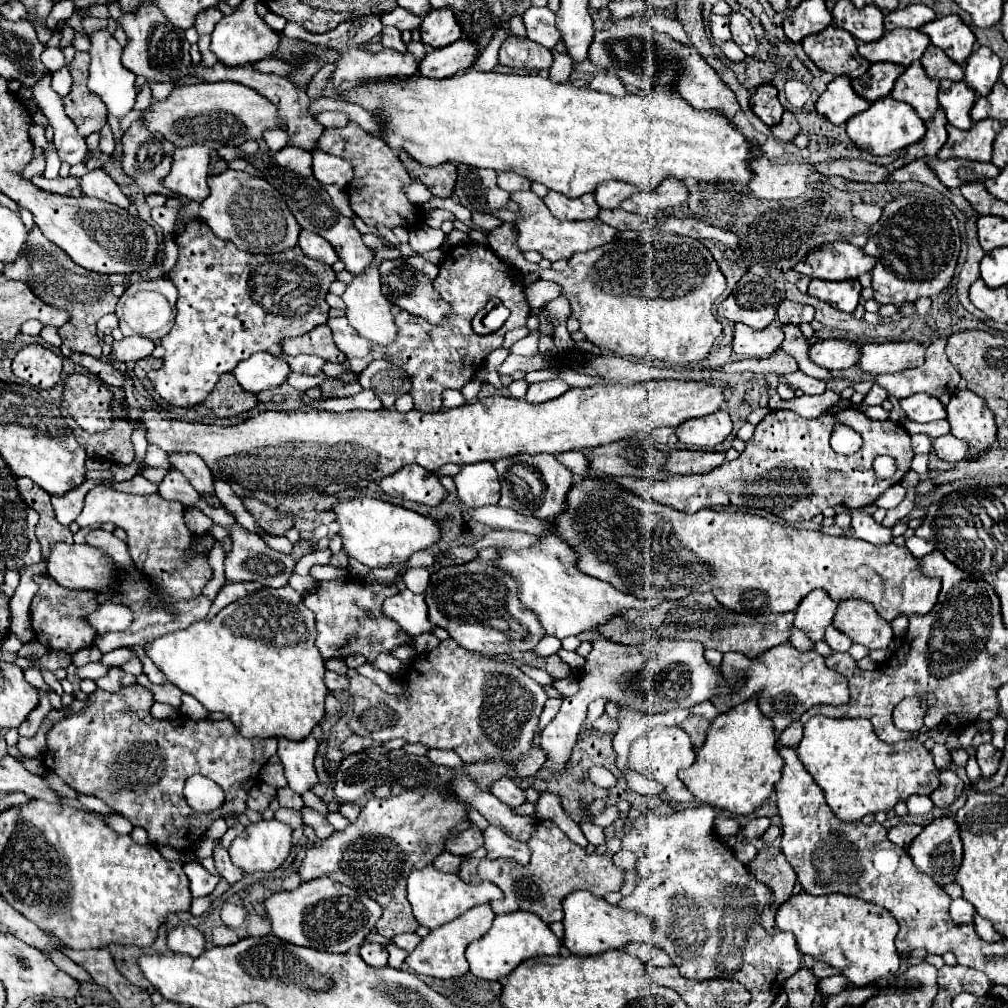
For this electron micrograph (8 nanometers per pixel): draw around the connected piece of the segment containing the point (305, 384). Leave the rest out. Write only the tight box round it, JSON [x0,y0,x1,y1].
[286,371,332,391]

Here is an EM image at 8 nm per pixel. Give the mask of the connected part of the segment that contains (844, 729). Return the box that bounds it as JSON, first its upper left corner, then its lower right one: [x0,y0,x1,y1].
[798,715,938,821]

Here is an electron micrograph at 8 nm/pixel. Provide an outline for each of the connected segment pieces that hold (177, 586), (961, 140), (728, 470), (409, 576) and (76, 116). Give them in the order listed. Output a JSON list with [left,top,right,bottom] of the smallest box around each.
[[76,485,212,603],[938,119,996,161],[612,407,912,523],[404,567,430,593],[62,51,108,137]]

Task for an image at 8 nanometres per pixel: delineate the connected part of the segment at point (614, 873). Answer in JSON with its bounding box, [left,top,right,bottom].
[458,821,624,923]

